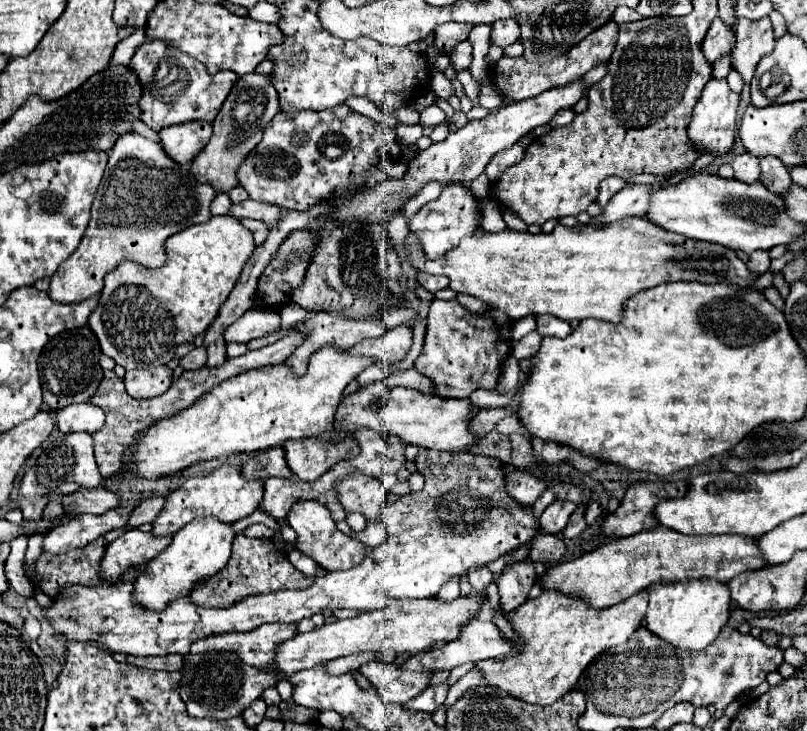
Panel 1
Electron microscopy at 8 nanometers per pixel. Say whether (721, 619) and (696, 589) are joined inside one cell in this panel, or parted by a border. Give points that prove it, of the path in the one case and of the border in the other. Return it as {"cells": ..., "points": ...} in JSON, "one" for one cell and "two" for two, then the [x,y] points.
{"cells":"one","points":[[720,619],[712,611]]}

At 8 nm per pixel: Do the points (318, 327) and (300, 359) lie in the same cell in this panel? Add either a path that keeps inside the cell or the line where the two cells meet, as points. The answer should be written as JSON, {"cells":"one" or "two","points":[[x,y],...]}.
{"cells":"one","points":[[312,343]]}

